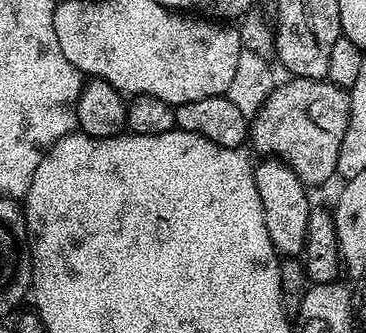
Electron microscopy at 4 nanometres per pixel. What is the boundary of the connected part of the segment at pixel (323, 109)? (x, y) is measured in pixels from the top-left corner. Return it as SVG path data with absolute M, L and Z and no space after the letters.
M287 79L287 84L279 83L273 92L263 102L262 108L252 118L248 128L248 140L262 158L273 158L287 164L303 184L326 184L330 179L335 179L338 171L338 155L340 142L344 142L344 134L348 130L350 117L350 98L345 88L337 88L329 80L299 80Z

